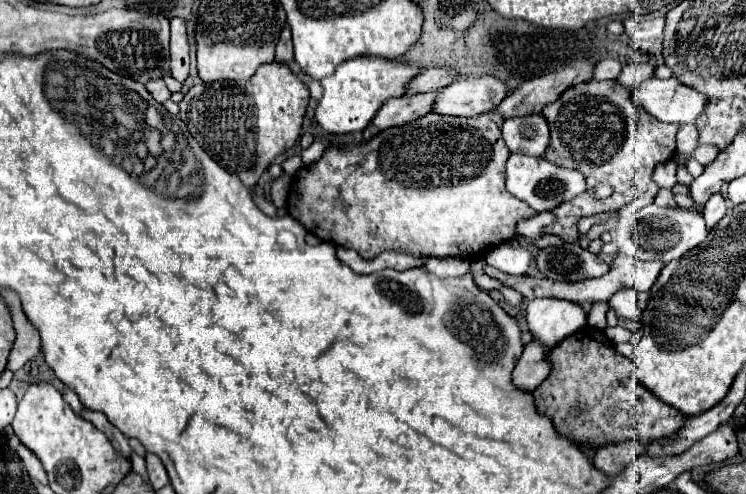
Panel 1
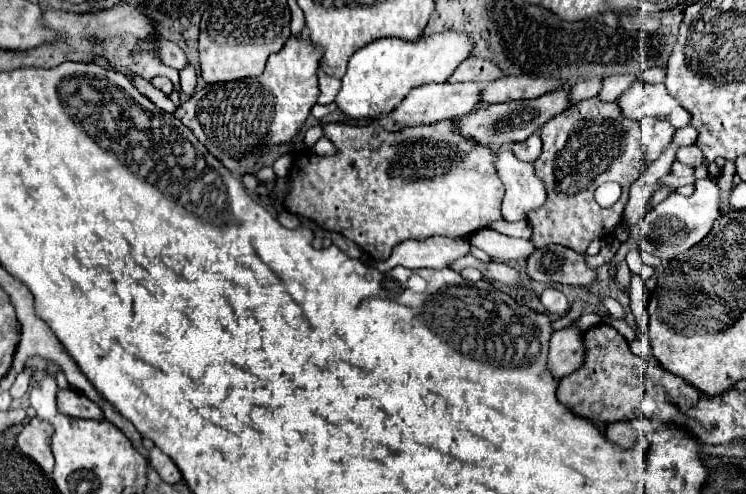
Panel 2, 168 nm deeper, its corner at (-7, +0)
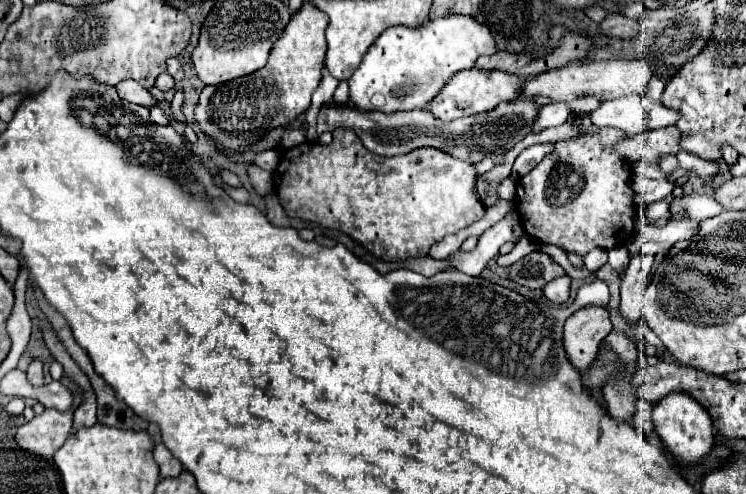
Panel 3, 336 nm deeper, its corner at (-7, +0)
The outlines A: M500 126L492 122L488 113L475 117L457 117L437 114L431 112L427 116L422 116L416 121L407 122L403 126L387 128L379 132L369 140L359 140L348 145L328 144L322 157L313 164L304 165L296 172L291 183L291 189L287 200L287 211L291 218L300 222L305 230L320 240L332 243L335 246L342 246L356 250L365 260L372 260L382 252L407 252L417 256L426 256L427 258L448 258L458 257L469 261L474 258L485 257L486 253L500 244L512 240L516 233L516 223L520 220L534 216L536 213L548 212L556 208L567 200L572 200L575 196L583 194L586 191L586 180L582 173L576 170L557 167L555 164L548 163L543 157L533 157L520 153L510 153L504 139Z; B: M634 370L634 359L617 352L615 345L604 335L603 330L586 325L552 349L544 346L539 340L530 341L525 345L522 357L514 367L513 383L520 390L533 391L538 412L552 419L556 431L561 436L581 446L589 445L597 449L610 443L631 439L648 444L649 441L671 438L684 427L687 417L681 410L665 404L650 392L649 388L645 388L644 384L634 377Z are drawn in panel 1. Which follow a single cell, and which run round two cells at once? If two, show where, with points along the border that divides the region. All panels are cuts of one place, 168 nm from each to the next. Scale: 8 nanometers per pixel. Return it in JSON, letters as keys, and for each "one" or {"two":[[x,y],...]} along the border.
{"A":{"two":[[511,153],[504,164],[505,188],[536,212]]},"B":{"two":[[551,349],[547,357],[551,364],[549,373],[533,391]]}}

